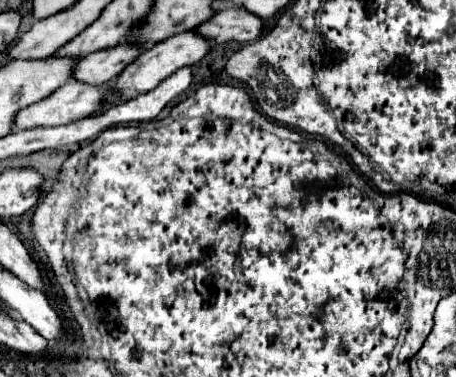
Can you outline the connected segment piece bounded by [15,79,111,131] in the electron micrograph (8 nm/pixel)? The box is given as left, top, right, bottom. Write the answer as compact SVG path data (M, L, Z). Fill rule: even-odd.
M71 79L47 99L23 107L15 115L15 129L23 131L35 127L57 127L83 119L99 109L103 91L107 91L107 87L111 87L111 83L105 87L91 87Z

